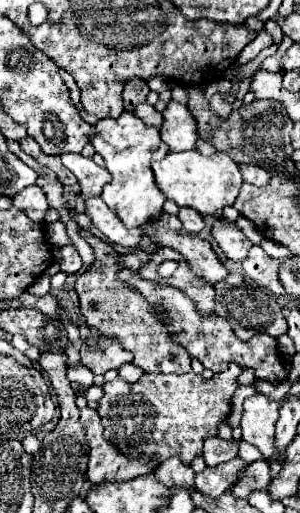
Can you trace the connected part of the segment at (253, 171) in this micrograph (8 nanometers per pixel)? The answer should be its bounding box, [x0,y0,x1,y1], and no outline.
[238,164,270,186]

